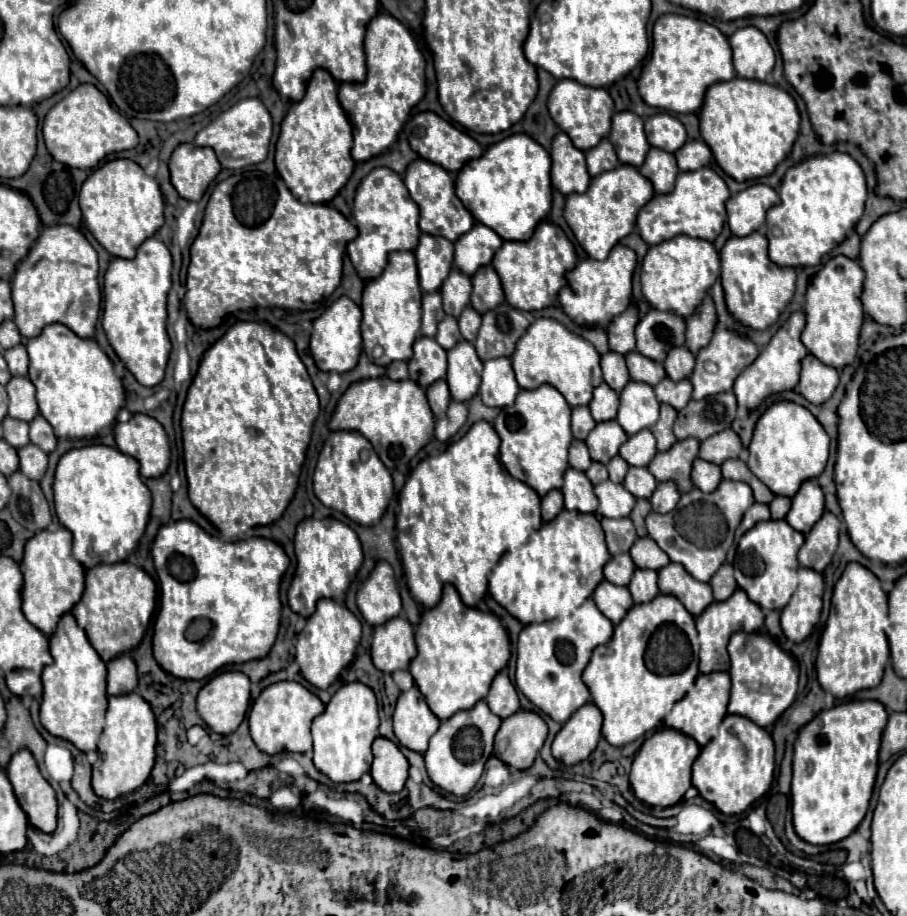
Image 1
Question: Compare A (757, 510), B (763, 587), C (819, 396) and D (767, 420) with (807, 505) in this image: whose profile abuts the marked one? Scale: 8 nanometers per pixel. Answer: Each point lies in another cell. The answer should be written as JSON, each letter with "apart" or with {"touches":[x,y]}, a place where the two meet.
{"A":"apart","B":{"touches":[793,527]},"C":"apart","D":{"touches":[801,484]}}

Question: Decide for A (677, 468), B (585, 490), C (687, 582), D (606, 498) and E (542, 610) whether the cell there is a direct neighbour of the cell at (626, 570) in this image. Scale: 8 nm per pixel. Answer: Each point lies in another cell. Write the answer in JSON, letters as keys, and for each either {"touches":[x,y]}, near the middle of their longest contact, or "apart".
{"A":"apart","B":"apart","C":"apart","D":"apart","E":{"touches":[604,567]}}

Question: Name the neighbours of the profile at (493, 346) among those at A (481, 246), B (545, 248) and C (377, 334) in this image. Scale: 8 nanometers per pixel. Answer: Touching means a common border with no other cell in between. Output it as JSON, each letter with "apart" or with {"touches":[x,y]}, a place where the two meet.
{"A":"apart","B":{"touches":[516,307]},"C":"apart"}

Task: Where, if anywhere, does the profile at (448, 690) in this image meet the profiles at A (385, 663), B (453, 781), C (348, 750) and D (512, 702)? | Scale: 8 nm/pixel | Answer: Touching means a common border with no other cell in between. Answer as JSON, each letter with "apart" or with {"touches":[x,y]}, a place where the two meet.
{"A":{"touches":[416,648]},"B":{"touches":[461,710]},"C":"apart","D":{"touches":[491,684]}}

